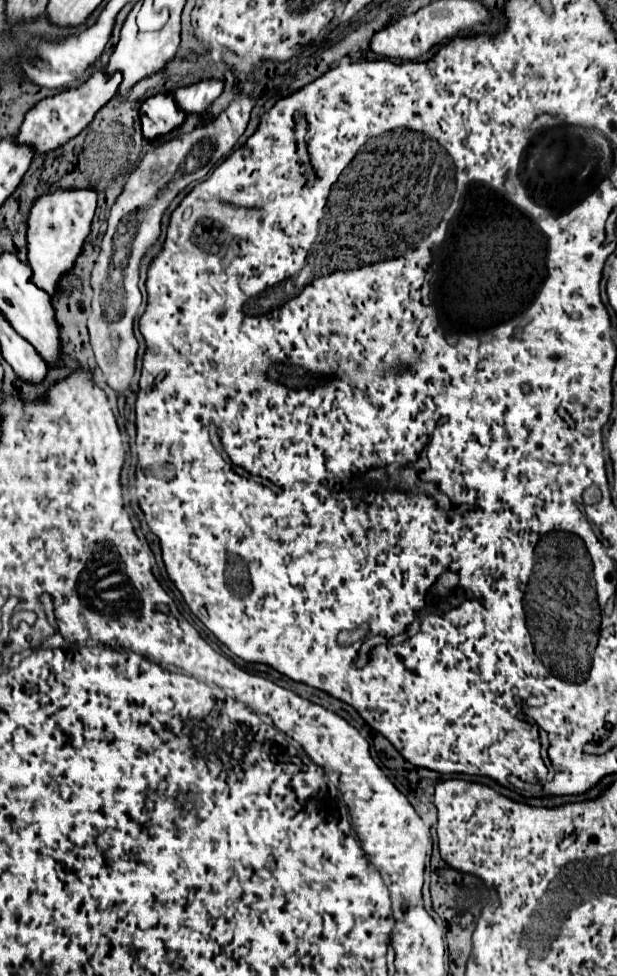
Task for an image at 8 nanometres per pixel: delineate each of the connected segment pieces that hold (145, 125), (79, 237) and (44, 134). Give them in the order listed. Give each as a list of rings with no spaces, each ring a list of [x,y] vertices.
[[[156,93],[148,97],[140,107],[140,121],[146,139],[170,133],[182,125],[184,119],[186,113],[182,113],[182,109],[176,105],[174,93]]]
[[[68,189],[68,191],[54,191],[40,195],[28,211],[28,263],[34,271],[34,283],[44,289],[46,293],[54,293],[58,289],[58,281],[66,271],[70,271],[76,263],[76,257],[82,253],[82,245],[86,235],[90,233],[90,223],[96,211],[96,191],[94,189]]]
[[[96,71],[82,85],[64,89],[52,97],[42,99],[38,105],[34,105],[26,113],[22,129],[16,135],[18,143],[32,145],[36,149],[36,153],[46,153],[50,149],[64,145],[66,141],[76,137],[94,119],[94,115],[100,111],[100,107],[104,107],[116,95],[120,81],[122,81],[122,73],[106,75],[106,71]]]

